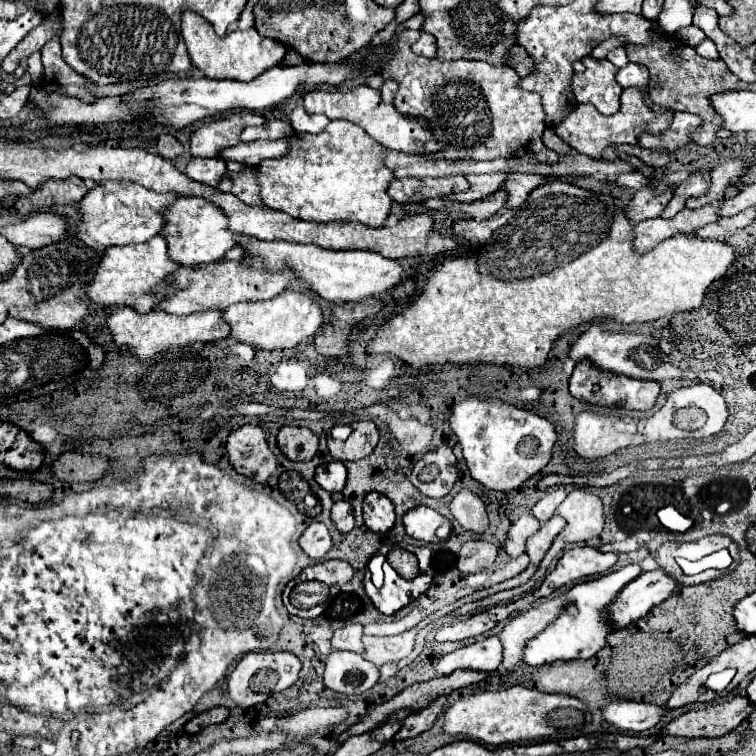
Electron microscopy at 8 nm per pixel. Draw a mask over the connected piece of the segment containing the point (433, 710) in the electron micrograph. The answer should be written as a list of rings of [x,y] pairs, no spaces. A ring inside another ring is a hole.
[[[438,697],[434,703],[430,703],[426,709],[420,709],[420,711],[412,711],[404,721],[402,721],[402,729],[396,733],[396,739],[408,739],[408,737],[416,737],[424,731],[428,731],[436,717],[444,711],[448,703],[448,697]]]

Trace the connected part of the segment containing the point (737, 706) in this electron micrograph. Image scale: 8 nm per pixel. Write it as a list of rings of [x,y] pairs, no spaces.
[[[740,695],[726,703],[698,709],[698,737],[722,737],[738,727],[752,711],[754,703],[748,697]]]

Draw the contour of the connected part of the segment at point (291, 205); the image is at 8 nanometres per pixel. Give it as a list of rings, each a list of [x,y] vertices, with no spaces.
[[[330,121],[326,129],[318,135],[310,133],[294,133],[288,137],[290,147],[286,155],[276,159],[266,159],[258,165],[256,183],[260,187],[260,199],[266,207],[284,211],[302,221],[336,221],[340,217],[354,217],[352,221],[360,221],[368,227],[380,227],[390,213],[392,199],[386,189],[392,183],[394,175],[384,167],[380,155],[388,151],[386,147],[378,147],[374,139],[368,139],[364,131],[348,121]]]

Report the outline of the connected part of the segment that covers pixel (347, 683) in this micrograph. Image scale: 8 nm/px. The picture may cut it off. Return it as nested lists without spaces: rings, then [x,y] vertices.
[[[332,651],[324,667],[324,685],[344,695],[360,695],[376,685],[380,671],[362,655],[352,651]]]

